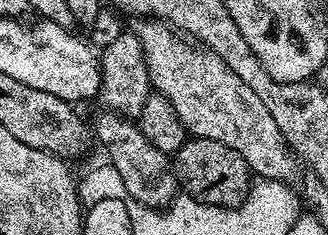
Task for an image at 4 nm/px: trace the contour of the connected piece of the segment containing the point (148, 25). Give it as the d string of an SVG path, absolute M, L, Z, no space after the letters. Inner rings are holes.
M147 17L136 23L139 24L133 27L133 33L143 46L151 86L173 105L188 136L229 145L229 149L241 153L259 179L294 184L300 164L283 139L281 129L277 129L273 113L265 109L265 101L261 101L261 97L257 97L257 93L253 93L229 65L225 65L223 58L188 41L174 27L160 20Z

